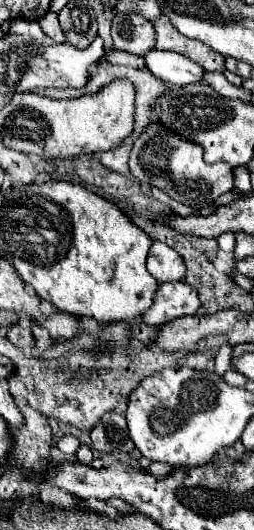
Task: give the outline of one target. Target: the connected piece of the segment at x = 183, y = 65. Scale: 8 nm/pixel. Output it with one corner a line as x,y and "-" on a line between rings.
151,50
145,56
147,62
147,70
151,74
155,74
161,80
167,80
171,84
177,86
187,86
193,82
201,82
205,68
191,62
187,56
183,54
175,54
175,52
159,52
159,50

